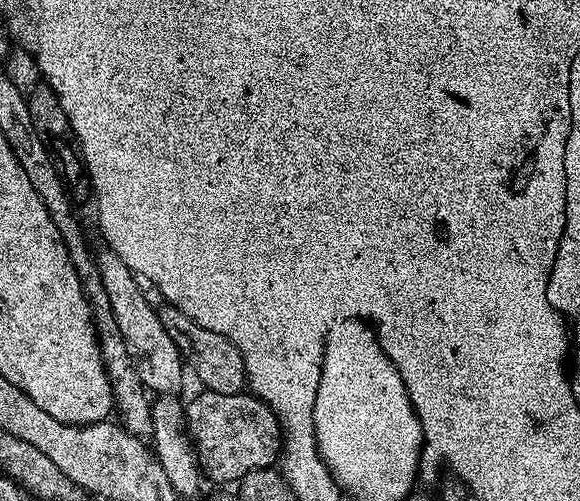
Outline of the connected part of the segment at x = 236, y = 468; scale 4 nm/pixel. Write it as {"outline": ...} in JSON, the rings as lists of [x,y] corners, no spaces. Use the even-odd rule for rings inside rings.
{"outline":[[[211,389],[198,391],[198,394],[184,405],[184,424],[186,432],[198,456],[198,465],[207,478],[214,481],[237,483],[248,471],[271,468],[279,460],[282,451],[282,428],[278,416],[260,398],[249,391],[236,395],[220,395]]]}

